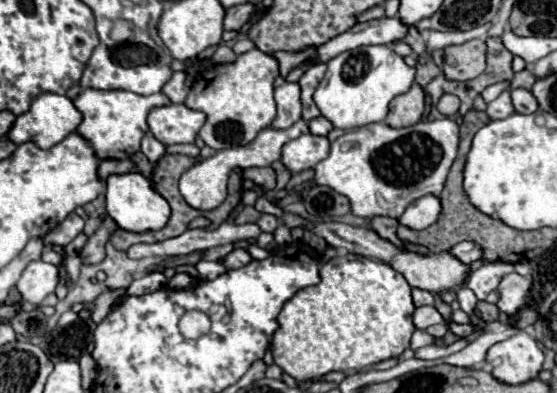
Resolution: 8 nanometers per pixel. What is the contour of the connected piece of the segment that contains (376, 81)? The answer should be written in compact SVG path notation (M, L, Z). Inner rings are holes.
M372 45L344 51L328 61L328 71L320 81L314 101L320 113L332 121L338 129L364 127L370 123L384 121L388 105L394 97L406 93L416 77L416 69L408 67L406 61L394 53L390 45Z

